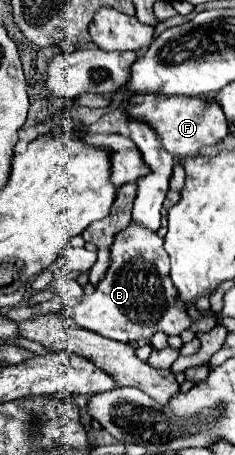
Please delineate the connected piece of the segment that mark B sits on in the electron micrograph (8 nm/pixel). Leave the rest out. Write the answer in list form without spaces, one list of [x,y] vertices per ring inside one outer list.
[[[130,222],[122,232],[118,232],[118,236],[114,238],[112,250],[110,250],[110,268],[106,270],[104,278],[98,282],[96,290],[92,294],[84,294],[80,298],[72,298],[66,302],[62,314],[72,318],[80,328],[84,330],[92,330],[100,336],[118,340],[118,342],[136,342],[140,338],[152,338],[156,332],[164,332],[166,336],[178,336],[184,330],[190,328],[190,318],[186,314],[184,304],[180,304],[176,300],[176,288],[168,278],[168,254],[164,252],[164,240],[144,228],[142,224]]]

